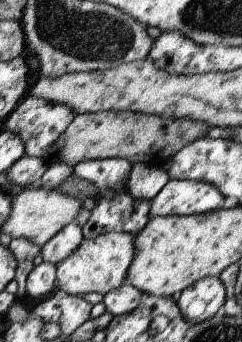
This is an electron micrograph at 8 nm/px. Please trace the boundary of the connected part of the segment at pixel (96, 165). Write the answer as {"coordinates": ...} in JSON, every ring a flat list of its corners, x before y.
{"coordinates":[[106,158,103,160,88,159,82,161,73,168,73,173,80,179,88,180,98,189,98,199,95,199,95,206,90,213,90,219,83,228,84,239,96,239,104,233,124,232,133,234,134,237,146,227,150,218,151,201,142,201,130,197,127,192,127,181,133,164,124,158]]}

